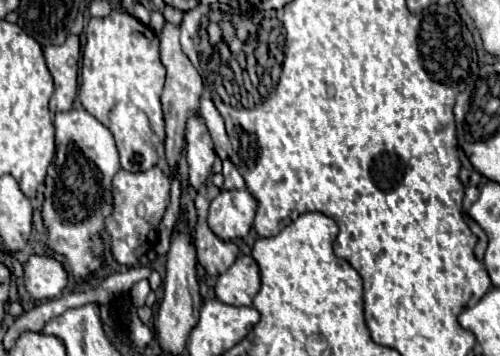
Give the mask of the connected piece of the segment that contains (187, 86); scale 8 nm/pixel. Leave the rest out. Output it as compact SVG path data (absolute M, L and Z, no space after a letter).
M166 22L164 30L160 32L158 38L160 38L162 64L168 70L166 86L164 86L164 94L162 94L162 108L164 108L164 120L166 120L166 160L174 168L180 158L180 152L182 152L186 120L188 120L188 116L192 116L198 110L198 100L202 94L202 78L200 78L198 70L194 68L194 64L190 62L190 58L180 48L180 26L178 24Z

